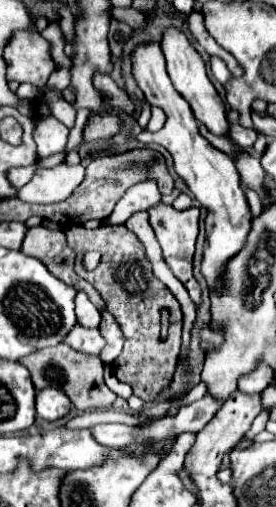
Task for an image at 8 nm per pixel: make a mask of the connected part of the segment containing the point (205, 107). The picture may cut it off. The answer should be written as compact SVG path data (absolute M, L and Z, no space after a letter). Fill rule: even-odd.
M167 27L163 31L161 49L163 49L165 61L167 61L167 73L171 77L171 83L189 101L197 121L201 121L211 133L225 135L227 129L229 129L229 123L227 123L227 117L225 117L225 103L219 97L219 93L215 91L213 83L209 81L209 77L205 73L205 63L203 63L201 55L195 51L195 47L189 41L189 37L181 29L177 29L177 27Z

